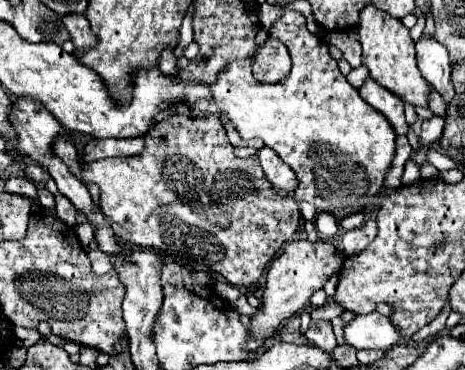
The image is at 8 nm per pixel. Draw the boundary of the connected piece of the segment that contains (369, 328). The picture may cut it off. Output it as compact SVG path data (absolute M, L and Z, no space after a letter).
M377 311L367 315L357 315L343 329L347 345L357 350L380 349L387 351L401 341L399 329L393 321Z

